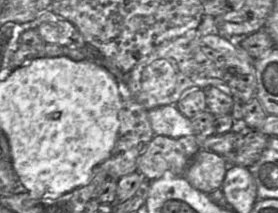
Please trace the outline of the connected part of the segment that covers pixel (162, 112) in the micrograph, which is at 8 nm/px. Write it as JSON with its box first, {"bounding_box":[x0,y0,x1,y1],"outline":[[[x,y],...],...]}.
{"bounding_box":[147,105,193,138],"outline":[[[176,105],[160,106],[147,111],[154,136],[181,138],[193,135],[191,120],[183,116]]]}

